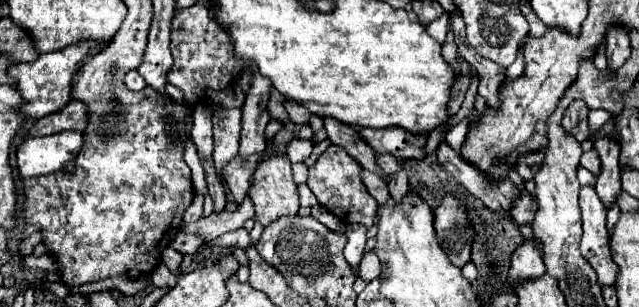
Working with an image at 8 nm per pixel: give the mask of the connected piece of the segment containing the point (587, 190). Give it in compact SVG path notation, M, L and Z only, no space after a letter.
M582 186L580 188L580 210L582 210L582 244L580 252L590 262L590 266L598 274L598 282L614 284L614 276L618 266L614 266L610 258L610 234L606 230L606 206L598 198L594 186Z

